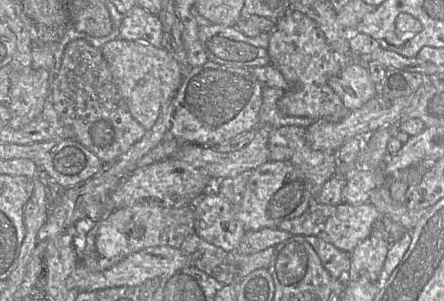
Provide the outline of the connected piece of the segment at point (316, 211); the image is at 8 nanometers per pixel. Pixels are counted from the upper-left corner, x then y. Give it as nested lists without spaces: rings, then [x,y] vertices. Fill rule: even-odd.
[[[314,202],[303,215],[283,221],[277,229],[287,231],[292,235],[317,236],[336,248],[351,254],[357,245],[369,236],[373,226],[379,221],[383,223],[390,244],[397,242],[408,232],[399,222],[382,216],[371,203],[325,205]]]

